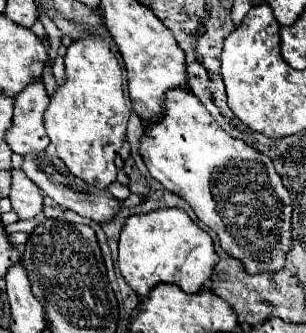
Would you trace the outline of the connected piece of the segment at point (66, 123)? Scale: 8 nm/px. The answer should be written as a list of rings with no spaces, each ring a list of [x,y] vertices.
[[[81,37],[71,43],[65,53],[65,85],[57,87],[45,111],[45,129],[57,149],[59,159],[71,175],[83,179],[97,189],[107,189],[117,181],[115,157],[125,141],[129,109],[123,97],[123,75],[109,43],[103,39]]]

